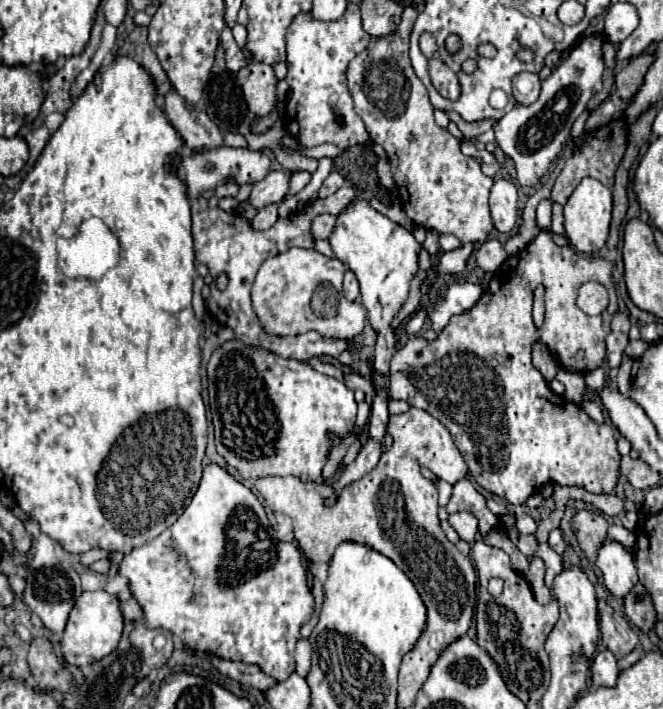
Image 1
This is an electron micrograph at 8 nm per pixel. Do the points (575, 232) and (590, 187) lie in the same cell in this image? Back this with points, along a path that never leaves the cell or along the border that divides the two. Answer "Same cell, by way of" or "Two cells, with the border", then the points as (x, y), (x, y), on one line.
Same cell, by way of (577, 209)

